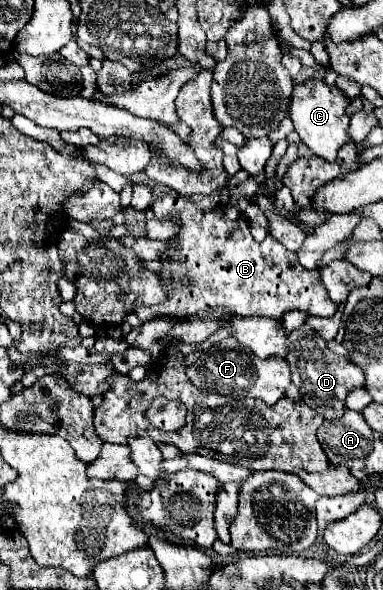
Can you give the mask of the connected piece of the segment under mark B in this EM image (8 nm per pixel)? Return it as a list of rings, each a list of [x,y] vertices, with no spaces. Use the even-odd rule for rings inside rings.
[[[165,190],[153,200],[151,210],[157,218],[173,214],[179,216],[183,222],[183,230],[179,232],[179,236],[167,242],[167,254],[163,258],[163,270],[159,274],[163,286],[167,288],[167,294],[171,296],[171,300],[167,300],[167,306],[171,304],[171,316],[187,318],[213,306],[227,306],[231,312],[237,312],[239,316],[267,316],[275,320],[281,320],[281,316],[287,310],[295,308],[321,318],[331,318],[337,312],[337,304],[327,296],[327,288],[323,288],[319,272],[301,268],[295,252],[287,250],[271,234],[263,242],[253,240],[249,224],[237,208],[219,206],[213,210],[199,210],[189,196],[179,196],[173,190]]]

